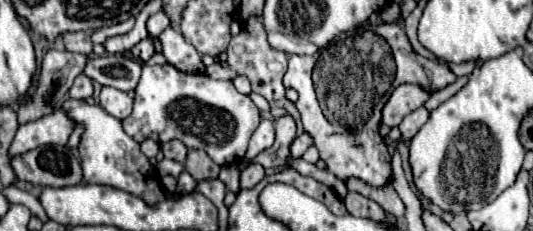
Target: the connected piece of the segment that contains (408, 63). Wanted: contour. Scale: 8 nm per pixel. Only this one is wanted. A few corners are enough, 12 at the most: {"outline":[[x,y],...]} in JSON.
{"outline":[[398,23],[378,25],[396,61],[396,79],[434,93],[456,81],[450,67],[414,53]]}

